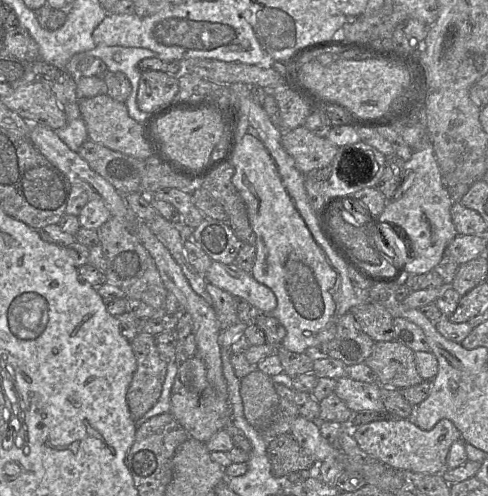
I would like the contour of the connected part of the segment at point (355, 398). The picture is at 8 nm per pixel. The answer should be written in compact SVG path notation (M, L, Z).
M345 375L336 380L334 393L354 414L385 412L379 383L361 382Z

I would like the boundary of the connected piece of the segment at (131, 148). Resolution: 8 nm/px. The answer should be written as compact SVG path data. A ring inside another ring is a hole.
M100 94L80 99L78 106L89 140L137 159L149 158L149 148L143 139L140 123L129 116L125 103L116 101L107 94Z

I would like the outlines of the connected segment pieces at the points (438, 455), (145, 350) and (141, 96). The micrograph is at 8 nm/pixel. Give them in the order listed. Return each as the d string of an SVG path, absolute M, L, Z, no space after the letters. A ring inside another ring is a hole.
M385 417L352 429L358 446L371 457L378 459L397 471L424 474L441 474L451 445L461 439L460 431L448 419L440 420L431 430L422 430L413 419Z
M139 332L131 341L136 370L129 384L126 400L134 421L143 417L158 401L166 376L167 362L158 352L155 337Z
M156 70L142 71L136 100L138 108L148 113L169 103L175 99L178 86L178 76Z

